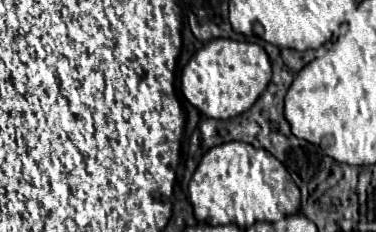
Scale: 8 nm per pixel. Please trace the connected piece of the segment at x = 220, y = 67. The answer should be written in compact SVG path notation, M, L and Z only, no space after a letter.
M217 38L205 44L183 68L181 92L207 118L233 118L253 106L271 80L271 62L259 44Z

